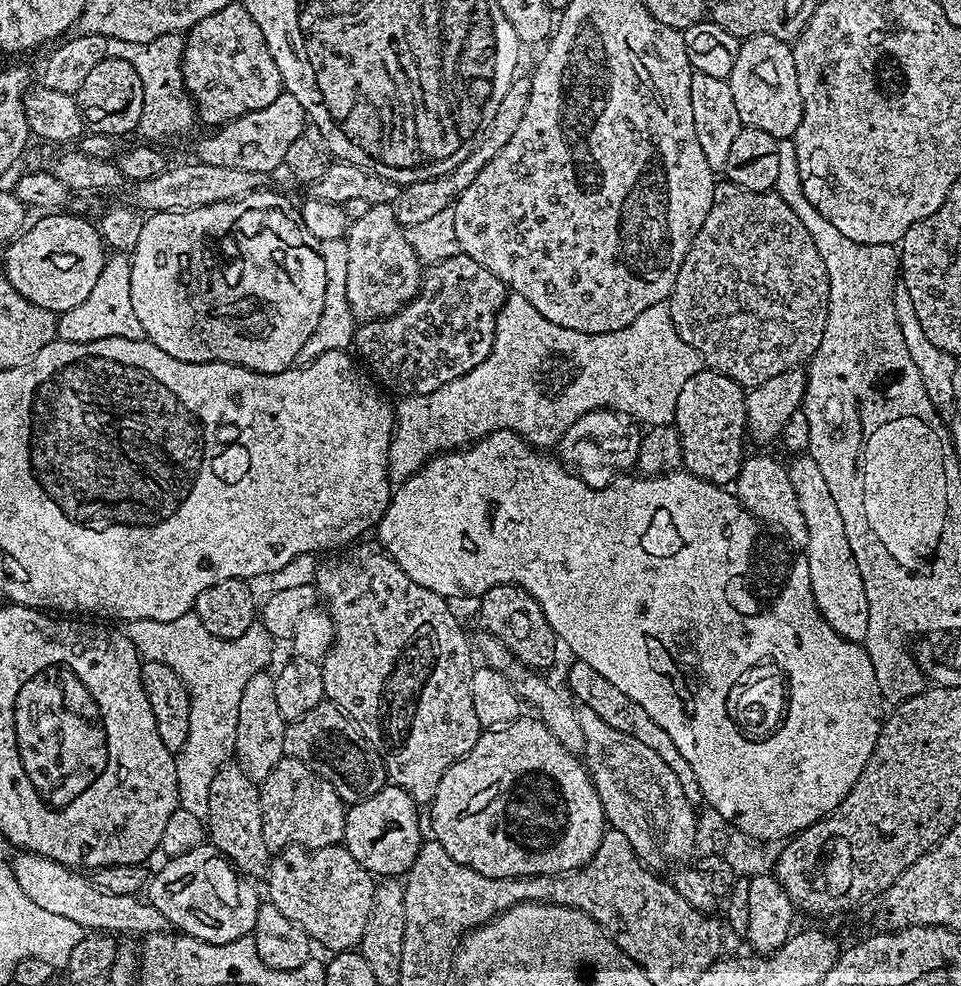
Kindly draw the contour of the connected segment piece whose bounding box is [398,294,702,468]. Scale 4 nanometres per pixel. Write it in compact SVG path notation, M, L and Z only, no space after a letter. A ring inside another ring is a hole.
M515 294L509 295L504 305L496 314L496 333L492 342L490 354L484 362L478 366L474 366L474 370L470 370L470 374L466 374L462 378L458 378L454 382L450 382L446 386L442 386L438 390L434 390L430 394L422 394L421 396L406 396L399 401L398 404L398 420L401 425L412 428L415 424L421 424L422 427L412 436L412 452L404 452L400 456L400 464L404 468L408 468L412 463L416 466L423 465L433 454L443 454L453 450L459 450L465 446L471 446L477 440L481 440L483 436L488 436L492 432L513 432L514 435L520 436L527 444L532 445L537 450L548 450L551 444L559 445L563 441L564 434L570 426L581 423L587 412L596 412L599 408L610 408L613 413L622 412L625 416L632 417L633 420L644 426L655 426L658 424L672 424L676 419L676 407L678 406L678 394L682 394L682 386L686 386L686 382L690 382L690 378L694 378L696 372L701 371L700 356L690 346L686 346L686 342L682 342L682 338L678 338L678 330L674 330L674 322L670 318L670 310L667 303L655 304L650 306L650 310L642 310L642 314L638 314L638 318L634 318L634 322L630 322L630 326L626 326L622 330L614 330L613 332L603 332L602 334L586 334L578 330L566 330L562 326L558 326L554 322L550 322L546 318L542 318L542 314L538 314L538 310L534 310L534 306L530 306L530 302L526 298Z

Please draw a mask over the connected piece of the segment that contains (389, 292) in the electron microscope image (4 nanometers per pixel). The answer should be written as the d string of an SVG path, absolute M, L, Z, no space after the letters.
M371 205L362 218L349 225L344 239L347 242L346 298L357 321L392 316L419 295L424 277L422 261L395 218L393 205Z

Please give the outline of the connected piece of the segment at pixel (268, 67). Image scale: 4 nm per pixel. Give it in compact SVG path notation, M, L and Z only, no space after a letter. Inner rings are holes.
M234 2L210 14L210 18L202 18L202 22L188 29L184 36L181 74L184 75L185 90L195 103L199 119L204 119L206 123L212 124L211 126L223 126L247 112L257 112L270 106L274 98L282 95L284 86L284 80L280 77L278 66L266 46L262 30L258 30L254 18L250 18L250 14L240 2Z

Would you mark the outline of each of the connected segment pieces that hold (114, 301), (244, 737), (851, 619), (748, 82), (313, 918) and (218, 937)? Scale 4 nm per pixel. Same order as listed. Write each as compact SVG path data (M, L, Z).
M120 254L109 255L102 266L102 274L98 274L98 282L94 282L94 290L90 290L89 296L86 297L86 302L74 306L74 310L59 313L56 339L79 344L98 342L102 338L145 339L142 322L138 322L134 306L130 302L131 269L131 259Z
M262 671L254 678L250 678L250 682L246 684L246 690L242 694L242 702L238 702L238 710L236 711L236 747L234 749L234 760L240 769L244 771L245 776L253 782L262 782L270 774L270 770L274 770L274 766L278 766L278 762L285 759L284 754L284 730L286 721L282 718L282 714L278 710L278 702L274 694L275 679L269 675L267 671Z
M796 454L791 459L786 469L792 479L794 494L800 500L798 510L806 522L808 541L802 545L802 553L808 563L808 590L814 594L816 611L837 635L847 640L863 641L868 626L866 590L862 586L850 542L846 542L846 526L842 526L842 514L838 514L838 506L834 506L834 498L830 498L826 480L822 478L811 456Z
M751 36L743 41L727 81L734 94L734 106L738 106L741 125L762 130L777 141L795 137L802 122L804 103L794 54L785 41L773 36Z
M331 844L325 848L311 850L290 848L281 851L271 857L266 868L267 876L267 899L278 910L282 910L282 914L286 914L286 918L290 918L290 922L294 922L309 941L316 943L317 940L322 947L332 948L333 953L347 952L359 945L368 919L372 916L372 902L376 899L377 881L372 873L360 867L358 862L354 862L354 854L350 854L347 848L340 844Z
M201 846L190 850L181 856L173 856L167 861L165 868L156 872L156 877L147 882L148 895L146 900L153 908L164 915L165 921L172 924L177 933L204 940L206 943L222 944L234 942L246 936L246 930L251 930L256 924L256 908L244 904L244 896L240 893L237 873L226 863L223 856L211 846Z

